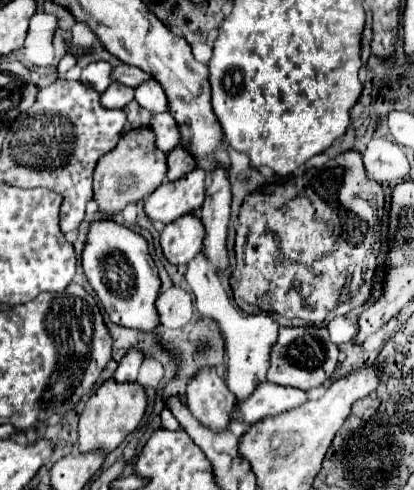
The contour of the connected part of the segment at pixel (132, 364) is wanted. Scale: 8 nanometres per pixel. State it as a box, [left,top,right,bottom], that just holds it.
[114,348,144,384]

